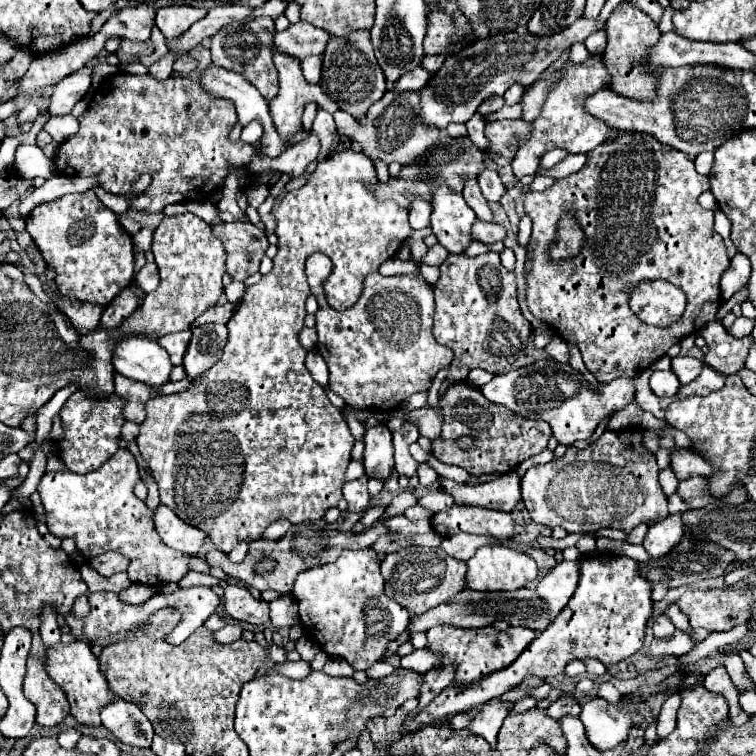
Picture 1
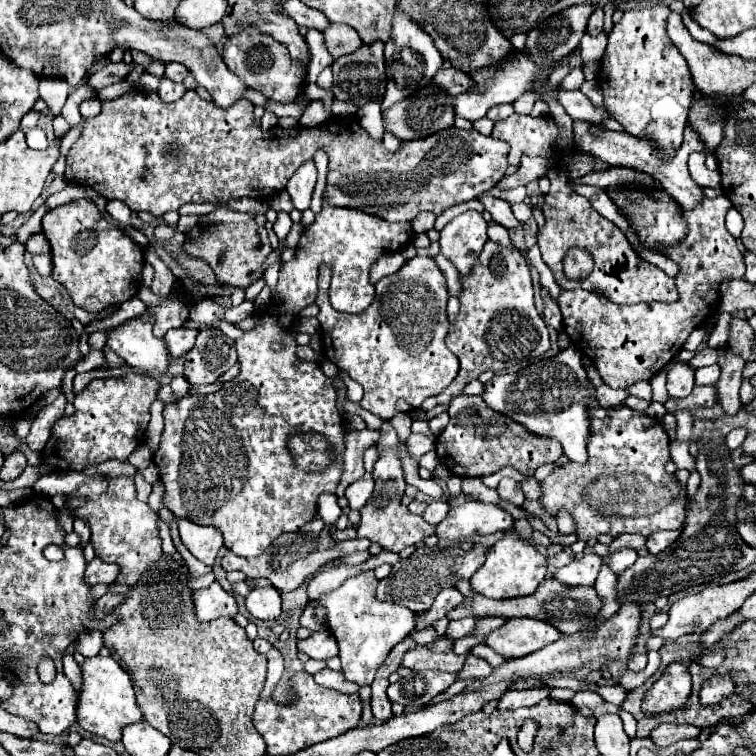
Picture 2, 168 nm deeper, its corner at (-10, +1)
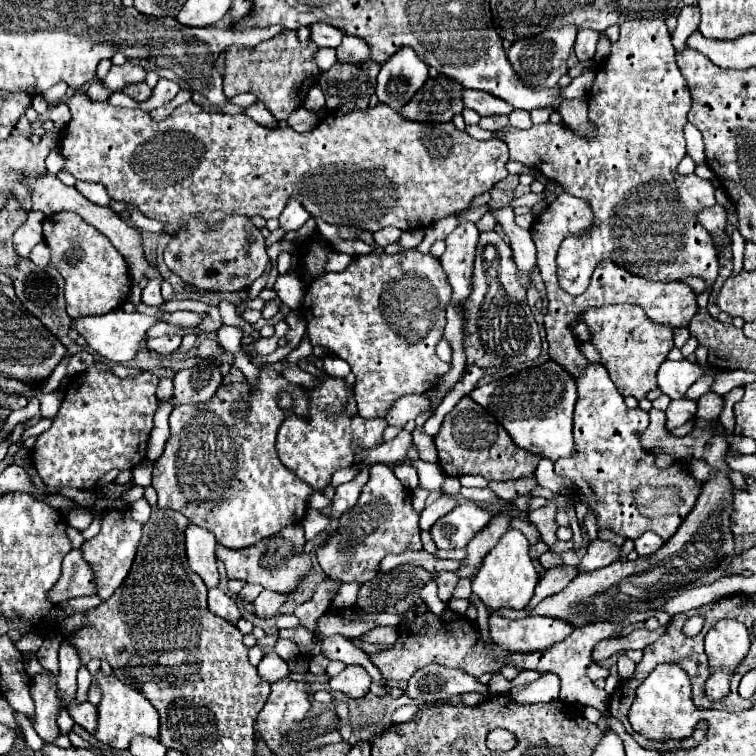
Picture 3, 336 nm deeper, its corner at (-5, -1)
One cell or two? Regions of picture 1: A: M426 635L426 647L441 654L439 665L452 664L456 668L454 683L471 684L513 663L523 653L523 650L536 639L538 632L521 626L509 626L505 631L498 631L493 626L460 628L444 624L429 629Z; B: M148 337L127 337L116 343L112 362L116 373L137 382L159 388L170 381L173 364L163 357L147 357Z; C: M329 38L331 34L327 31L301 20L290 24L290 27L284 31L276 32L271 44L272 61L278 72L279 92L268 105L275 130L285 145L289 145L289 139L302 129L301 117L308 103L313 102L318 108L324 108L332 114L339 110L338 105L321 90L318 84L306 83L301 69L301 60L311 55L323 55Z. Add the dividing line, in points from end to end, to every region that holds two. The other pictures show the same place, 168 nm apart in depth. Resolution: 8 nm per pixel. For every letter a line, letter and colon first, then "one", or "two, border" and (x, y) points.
A: one
B: one
C: two, border (273, 40), (274, 45), (279, 50), (291, 54), (300, 60)

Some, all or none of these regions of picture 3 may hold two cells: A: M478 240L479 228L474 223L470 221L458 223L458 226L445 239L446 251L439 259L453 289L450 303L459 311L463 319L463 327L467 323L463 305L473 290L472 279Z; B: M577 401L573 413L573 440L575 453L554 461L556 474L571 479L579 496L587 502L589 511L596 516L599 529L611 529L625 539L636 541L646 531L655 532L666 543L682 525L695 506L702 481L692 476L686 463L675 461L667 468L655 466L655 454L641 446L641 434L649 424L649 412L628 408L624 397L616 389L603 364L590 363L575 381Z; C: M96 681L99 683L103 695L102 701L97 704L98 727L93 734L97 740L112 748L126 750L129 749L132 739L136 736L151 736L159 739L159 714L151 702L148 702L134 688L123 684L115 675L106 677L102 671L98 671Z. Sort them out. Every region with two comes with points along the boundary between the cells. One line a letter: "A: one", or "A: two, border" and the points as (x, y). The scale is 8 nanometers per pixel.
A: one
B: one
C: one

